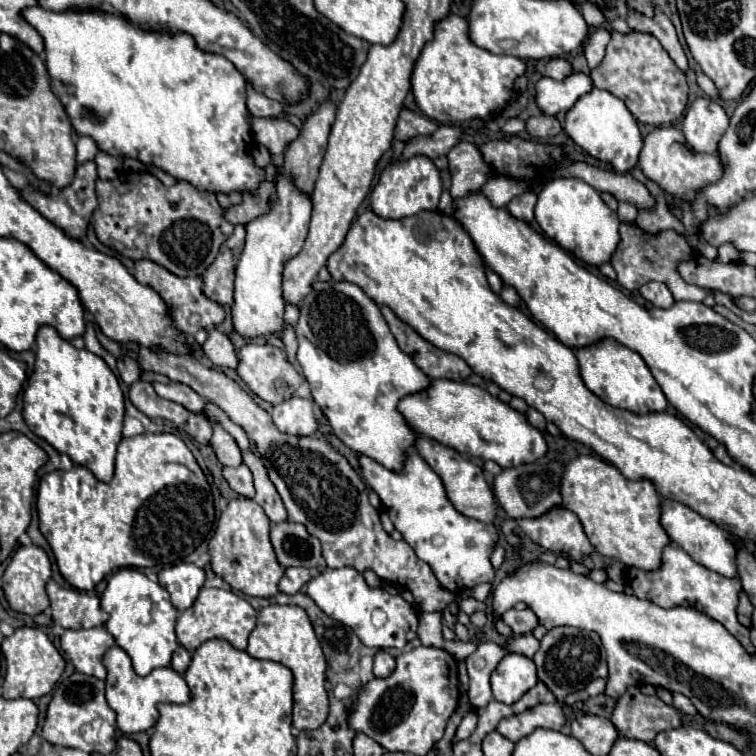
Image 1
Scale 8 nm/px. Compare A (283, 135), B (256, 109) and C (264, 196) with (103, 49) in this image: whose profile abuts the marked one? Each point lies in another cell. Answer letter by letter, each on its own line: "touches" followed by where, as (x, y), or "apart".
A: touches (252, 129)
B: touches (246, 101)
C: touches (257, 188)

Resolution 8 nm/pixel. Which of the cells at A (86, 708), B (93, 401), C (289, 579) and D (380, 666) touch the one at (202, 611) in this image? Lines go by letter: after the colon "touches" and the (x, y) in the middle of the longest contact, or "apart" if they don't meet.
A: apart
B: apart
C: apart
D: apart

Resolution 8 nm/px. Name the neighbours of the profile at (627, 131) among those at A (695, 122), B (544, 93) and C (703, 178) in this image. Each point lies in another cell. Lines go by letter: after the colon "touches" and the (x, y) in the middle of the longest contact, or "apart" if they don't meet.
A: apart
B: touches (579, 99)
C: touches (640, 151)

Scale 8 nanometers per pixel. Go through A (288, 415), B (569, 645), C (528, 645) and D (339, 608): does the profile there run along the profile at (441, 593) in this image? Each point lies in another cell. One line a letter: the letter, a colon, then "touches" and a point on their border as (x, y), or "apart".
A: touches (284, 431)
B: apart
C: apart
D: touches (344, 567)

